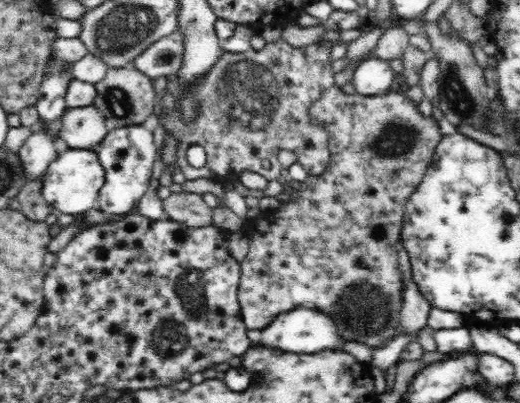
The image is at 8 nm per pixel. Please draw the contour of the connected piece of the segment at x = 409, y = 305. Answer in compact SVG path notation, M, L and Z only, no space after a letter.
M413 280L403 289L402 307L398 315L398 335L418 332L427 325L428 313L431 305Z

